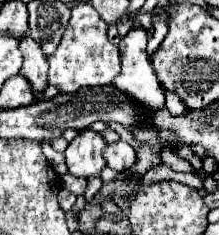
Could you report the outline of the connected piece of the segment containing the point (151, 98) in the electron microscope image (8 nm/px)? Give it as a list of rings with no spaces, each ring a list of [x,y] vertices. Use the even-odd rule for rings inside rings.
[[[132,26],[120,40],[118,46],[122,56],[122,70],[114,78],[114,86],[142,106],[154,110],[164,106],[164,90],[160,88],[154,68],[146,58],[146,44],[148,30],[144,26]]]

